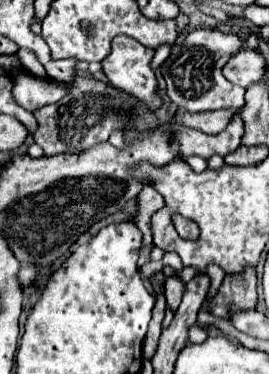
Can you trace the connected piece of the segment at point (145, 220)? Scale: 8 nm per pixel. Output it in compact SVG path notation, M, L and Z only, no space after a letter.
M143 186L143 190L137 196L137 215L134 222L143 234L143 250L152 244L151 216L159 208L163 208L163 198L149 186Z

